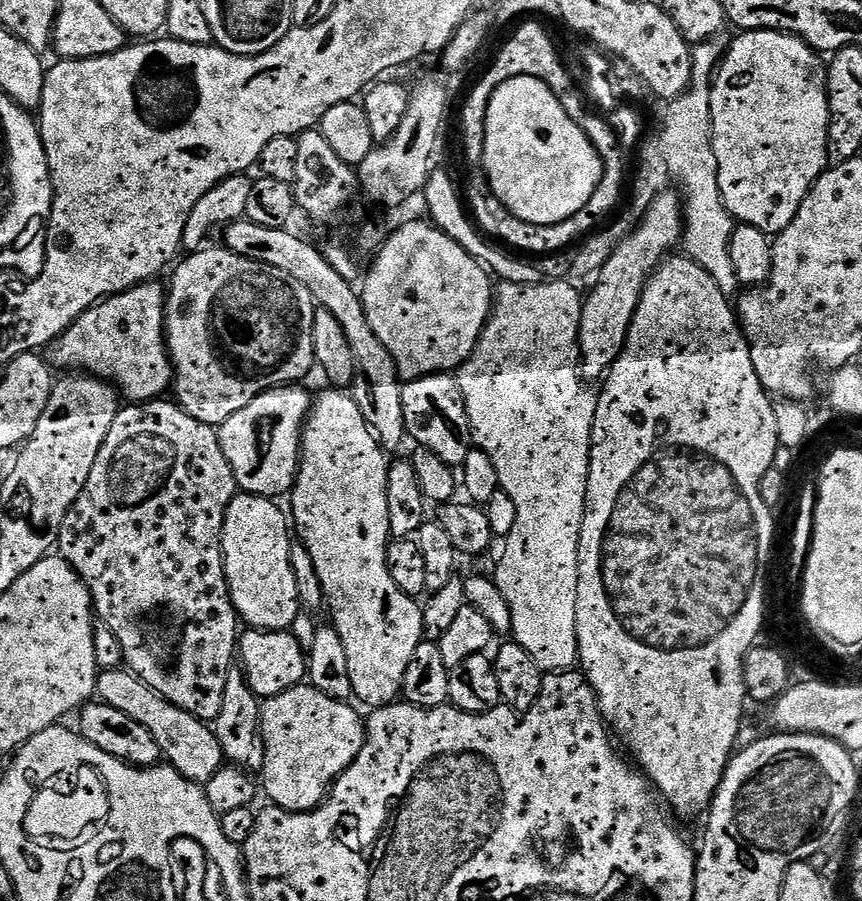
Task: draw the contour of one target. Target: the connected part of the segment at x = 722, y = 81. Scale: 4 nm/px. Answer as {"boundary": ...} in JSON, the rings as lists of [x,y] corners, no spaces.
{"boundary":[[[744,32],[737,40],[733,39],[724,53],[712,81],[710,94],[710,114],[712,115],[712,149],[714,158],[718,162],[718,186],[720,196],[724,199],[724,207],[731,214],[733,221],[749,224],[758,230],[769,234],[779,234],[794,222],[794,214],[798,214],[798,206],[806,198],[812,188],[812,183],[829,167],[828,158],[828,73],[821,53],[811,48],[805,40],[796,36],[789,36],[786,32]]]}

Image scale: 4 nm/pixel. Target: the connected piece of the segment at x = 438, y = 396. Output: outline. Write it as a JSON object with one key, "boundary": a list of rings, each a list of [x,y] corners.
{"boundary":[[[452,374],[420,376],[407,381],[402,387],[402,414],[404,431],[417,440],[421,449],[442,458],[442,462],[463,466],[466,456],[474,450],[472,427],[466,414],[466,402],[462,398],[460,381]]]}

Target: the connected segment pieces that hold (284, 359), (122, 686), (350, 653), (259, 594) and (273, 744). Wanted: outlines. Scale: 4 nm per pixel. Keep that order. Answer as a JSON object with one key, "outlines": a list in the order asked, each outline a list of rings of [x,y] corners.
{"outlines":[[[[208,246],[203,250],[193,251],[184,261],[182,260],[175,265],[177,268],[176,273],[172,276],[172,285],[169,283],[166,288],[166,339],[168,355],[174,369],[174,393],[176,392],[174,400],[185,412],[190,414],[190,418],[203,424],[222,425],[226,422],[226,418],[238,414],[238,410],[242,410],[242,406],[246,406],[256,396],[261,396],[269,388],[295,385],[311,368],[314,368],[316,355],[314,354],[312,331],[318,308],[306,290],[306,286],[302,286],[302,282],[290,278],[290,274],[286,274],[274,266],[266,266],[262,262],[242,258],[223,246],[217,246],[217,248]]],[[[101,671],[96,678],[96,696],[103,703],[114,706],[114,710],[122,710],[122,714],[134,718],[134,722],[142,722],[142,726],[154,734],[154,742],[158,742],[161,757],[193,784],[207,784],[210,778],[214,778],[214,774],[218,774],[220,768],[225,767],[224,751],[215,731],[194,714],[174,706],[154,689],[147,688],[131,672]]],[[[344,390],[328,391],[332,392],[322,393],[320,400],[318,396],[302,433],[302,459],[290,493],[290,516],[295,531],[296,528],[300,531],[298,540],[313,559],[324,588],[327,611],[332,611],[331,623],[342,638],[342,646],[346,646],[353,697],[375,710],[393,703],[401,695],[410,658],[414,658],[414,650],[418,650],[425,639],[424,613],[421,605],[398,590],[394,578],[390,578],[388,545],[392,531],[386,494],[389,457],[380,447],[376,433],[369,428],[355,399]]],[[[238,494],[230,502],[230,506],[226,510],[226,518],[224,519],[224,529],[222,530],[222,550],[224,551],[224,573],[228,579],[228,593],[232,596],[232,605],[236,608],[236,615],[241,621],[248,623],[247,627],[252,630],[262,632],[283,632],[291,629],[295,619],[302,612],[301,602],[298,596],[298,583],[294,580],[294,569],[291,566],[291,546],[293,537],[288,537],[288,528],[290,532],[290,520],[284,512],[279,508],[275,499],[266,496],[254,496],[251,494]]],[[[307,683],[297,684],[295,688],[286,690],[277,696],[267,697],[263,701],[262,711],[260,714],[260,733],[264,736],[264,766],[262,769],[263,775],[268,775],[268,781],[262,784],[262,788],[268,791],[268,796],[273,805],[277,808],[284,808],[287,812],[310,812],[313,808],[319,808],[324,803],[331,787],[335,784],[336,779],[353,764],[358,758],[358,754],[364,745],[364,737],[366,735],[366,724],[358,713],[352,709],[351,703],[343,700],[335,700],[326,694],[322,694],[319,690],[309,686]]]]}

